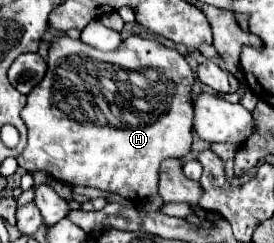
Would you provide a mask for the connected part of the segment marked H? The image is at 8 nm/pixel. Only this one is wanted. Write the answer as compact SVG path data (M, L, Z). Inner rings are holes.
M66 35L58 37L50 45L48 73L42 79L42 83L36 85L34 91L28 93L28 103L22 109L22 119L24 119L26 127L28 127L28 145L18 155L18 165L24 167L26 171L38 171L38 169L46 171L54 179L58 179L62 183L68 183L72 187L88 185L88 187L96 187L96 189L102 189L102 191L110 191L110 193L122 195L122 197L126 197L130 201L142 201L142 199L154 197L154 195L158 195L160 165L166 159L182 159L184 155L188 155L190 145L192 145L192 117L194 117L194 113L192 113L192 99L190 99L192 83L194 83L194 75L192 75L192 69L186 63L186 59L176 49L164 47L158 41L142 39L142 37L128 37L128 39L124 39L120 43L120 47L116 51L102 53L102 51L86 47L82 41L74 41L74 39L66 37Z

